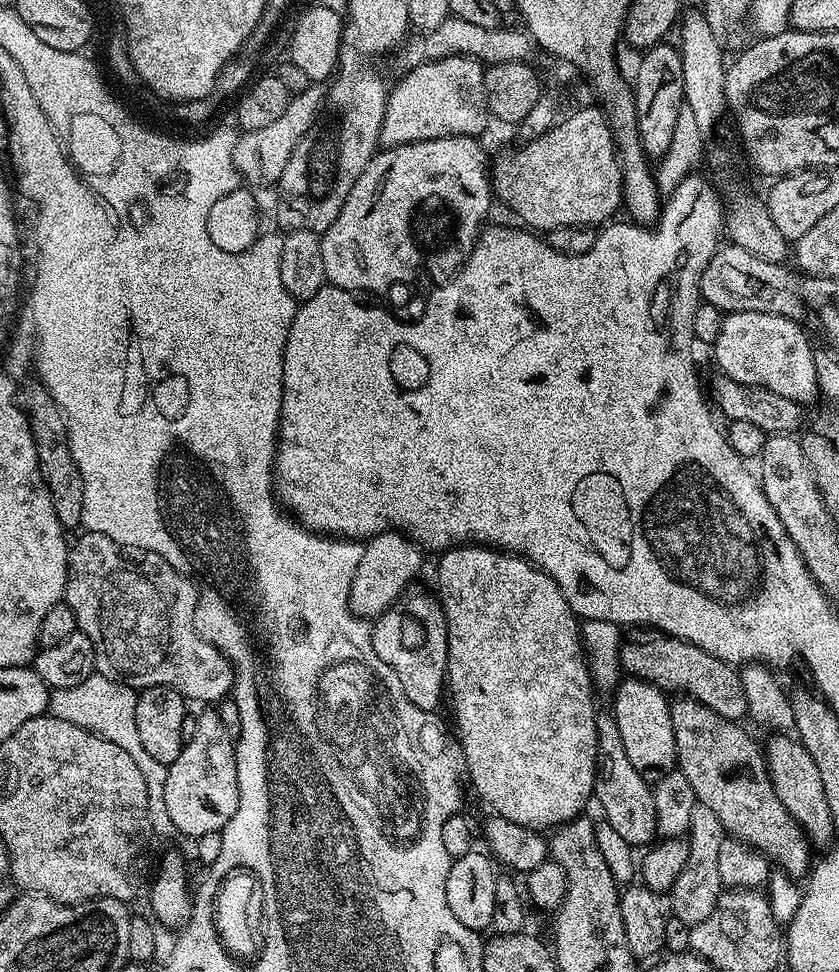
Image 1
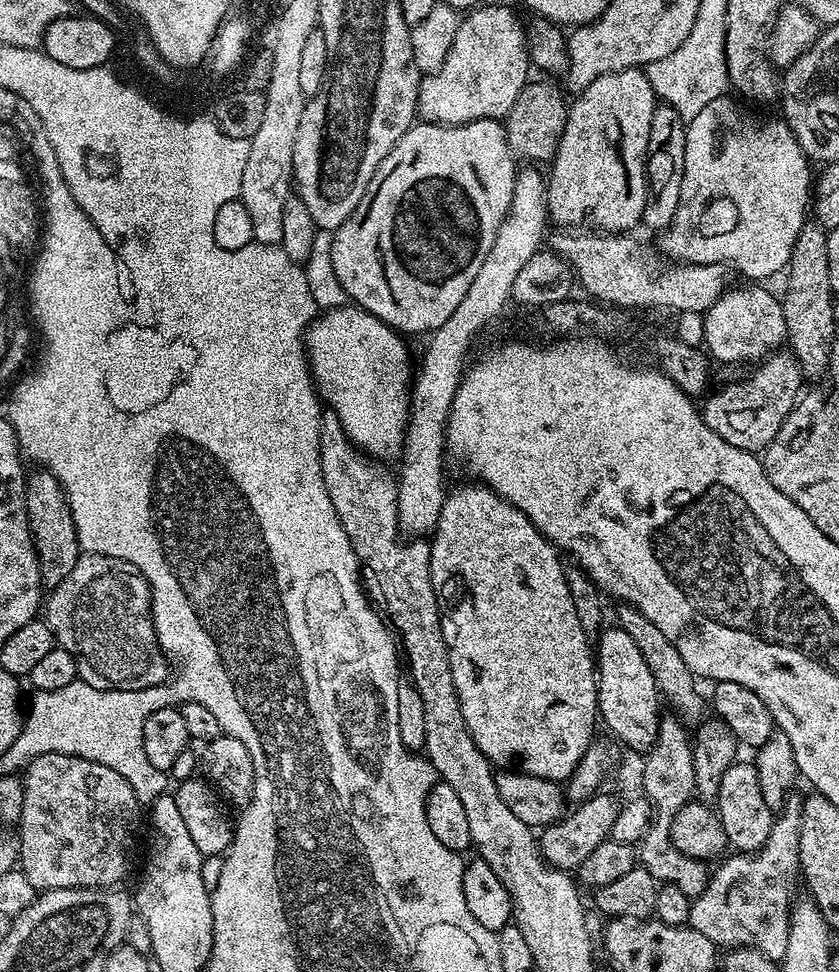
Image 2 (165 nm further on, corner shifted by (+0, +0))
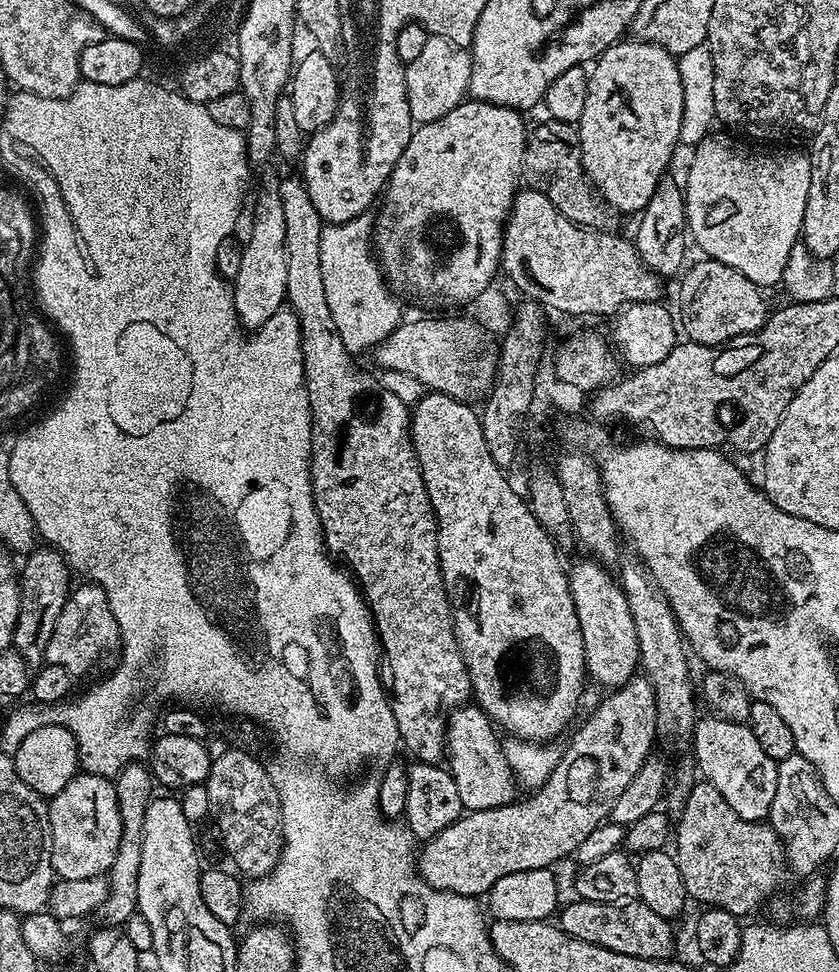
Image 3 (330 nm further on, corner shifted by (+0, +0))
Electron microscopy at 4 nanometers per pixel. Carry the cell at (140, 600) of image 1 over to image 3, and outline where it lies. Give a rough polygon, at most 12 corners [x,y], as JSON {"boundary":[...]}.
{"boundary":[[99,584],[68,593],[44,656],[76,678],[122,644]]}

